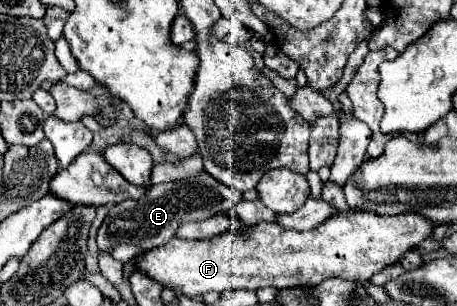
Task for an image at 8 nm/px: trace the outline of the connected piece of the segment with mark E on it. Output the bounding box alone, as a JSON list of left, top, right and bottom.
[98,171,242,263]

